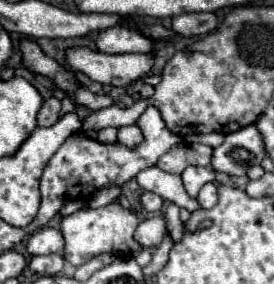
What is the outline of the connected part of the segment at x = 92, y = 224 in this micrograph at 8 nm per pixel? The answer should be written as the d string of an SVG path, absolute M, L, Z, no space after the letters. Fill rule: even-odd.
M119 202L107 204L103 208L83 208L61 220L61 234L65 240L63 258L73 266L81 266L93 256L103 252L121 258L125 256L131 258L141 250L141 246L133 240L133 232L137 226L139 226L139 218L131 210L125 210Z

